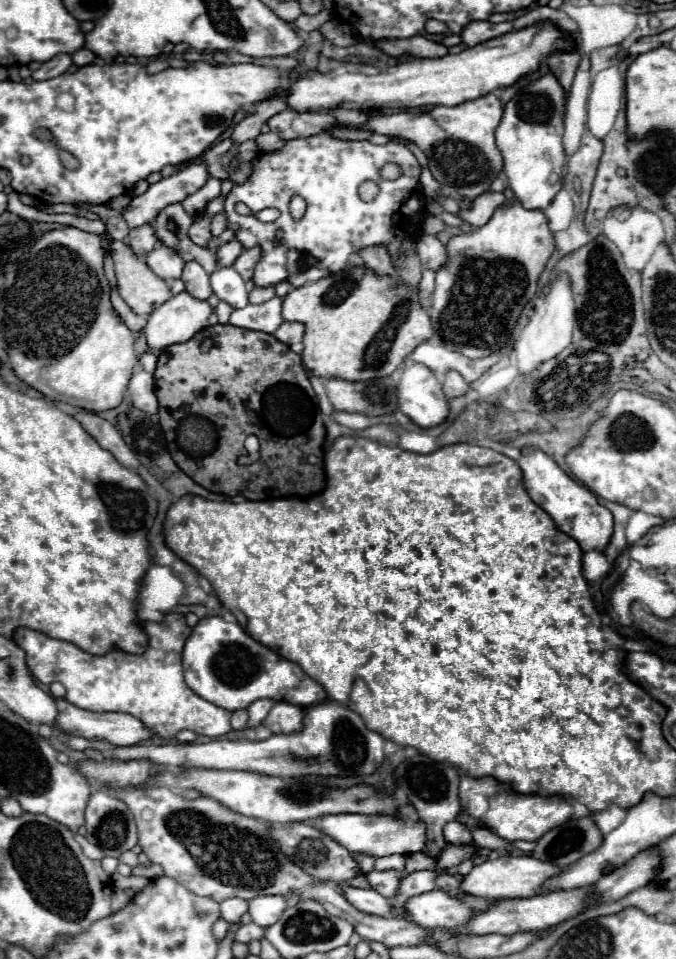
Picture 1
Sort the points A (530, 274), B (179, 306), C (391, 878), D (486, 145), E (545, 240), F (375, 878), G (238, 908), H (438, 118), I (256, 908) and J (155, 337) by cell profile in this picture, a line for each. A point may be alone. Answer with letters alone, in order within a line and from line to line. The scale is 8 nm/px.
A E
B J
C F
D H
G
I

